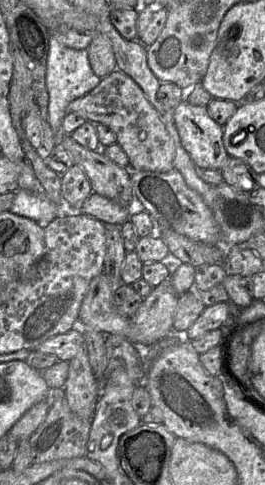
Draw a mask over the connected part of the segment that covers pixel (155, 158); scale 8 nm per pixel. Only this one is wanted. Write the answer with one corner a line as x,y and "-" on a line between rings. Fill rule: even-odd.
116,69
92,91
72,101
67,112
79,114
93,124
103,124
111,129
116,135
116,144
129,158
131,171
164,173
174,169
174,143
157,110
141,87
126,73

